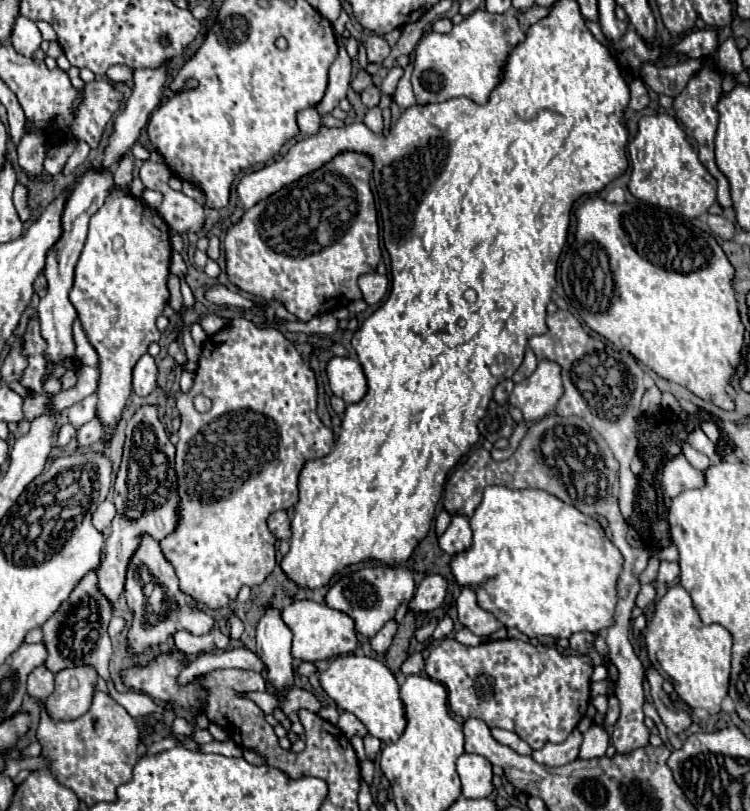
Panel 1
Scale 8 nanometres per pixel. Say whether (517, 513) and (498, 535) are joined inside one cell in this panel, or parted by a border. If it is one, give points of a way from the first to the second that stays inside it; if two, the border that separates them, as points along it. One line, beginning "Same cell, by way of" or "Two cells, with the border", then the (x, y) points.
Same cell, by way of (504, 521)

